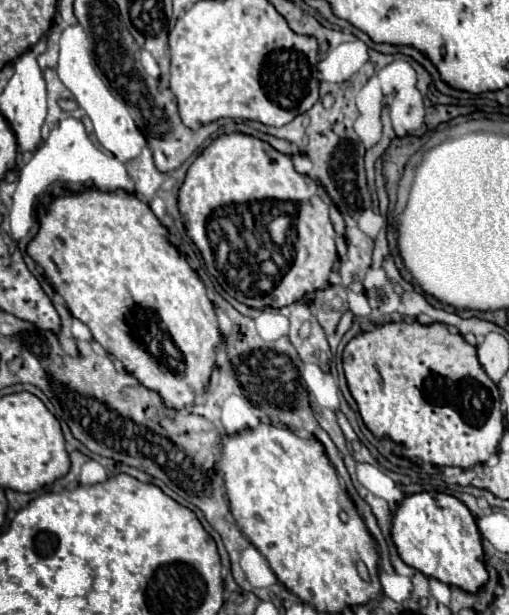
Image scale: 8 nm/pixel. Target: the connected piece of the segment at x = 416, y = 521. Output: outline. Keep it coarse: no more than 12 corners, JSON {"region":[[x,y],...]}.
{"region":[[449,494],[405,496],[403,562],[469,594],[489,580],[477,520]]}

